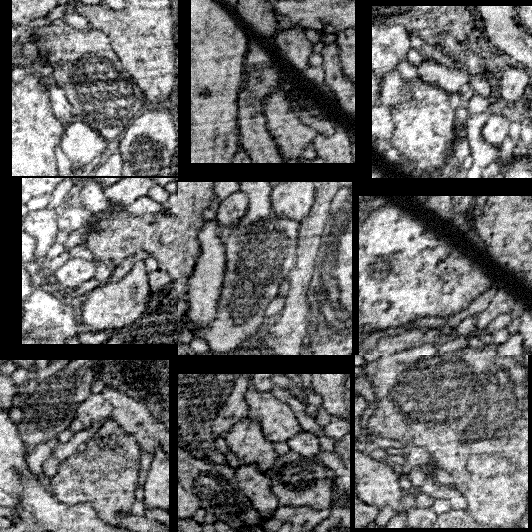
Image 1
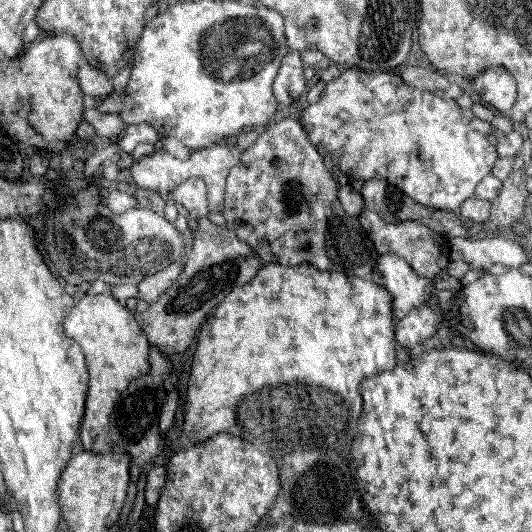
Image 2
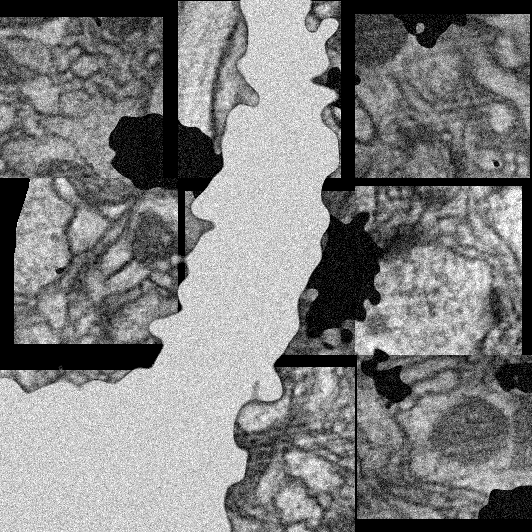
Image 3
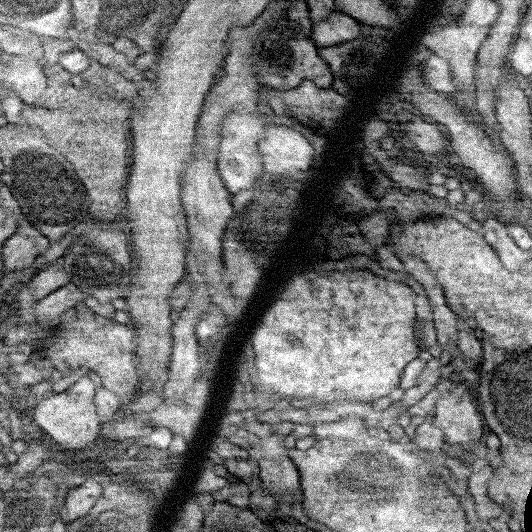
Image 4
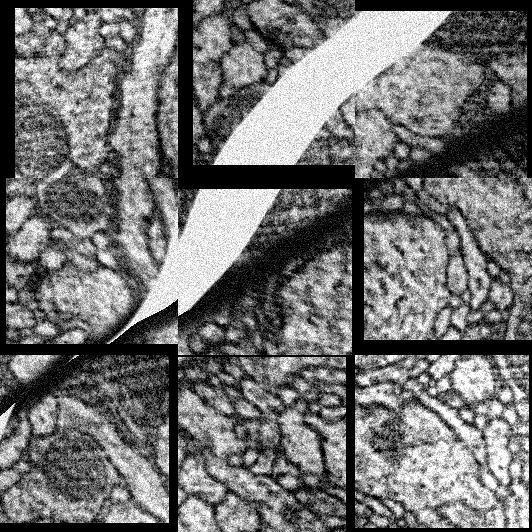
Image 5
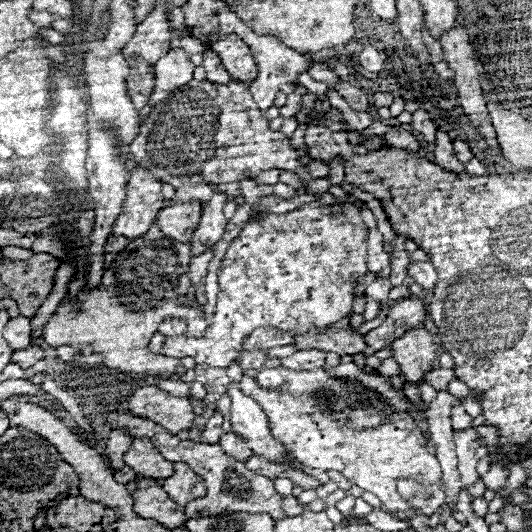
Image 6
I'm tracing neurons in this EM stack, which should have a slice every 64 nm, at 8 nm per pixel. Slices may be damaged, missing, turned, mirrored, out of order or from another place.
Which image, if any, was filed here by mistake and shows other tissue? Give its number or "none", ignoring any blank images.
2

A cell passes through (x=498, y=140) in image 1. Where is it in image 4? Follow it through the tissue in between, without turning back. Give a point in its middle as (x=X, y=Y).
(x=406, y=175)

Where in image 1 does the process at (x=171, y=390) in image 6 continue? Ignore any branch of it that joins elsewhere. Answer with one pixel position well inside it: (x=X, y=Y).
(x=262, y=381)

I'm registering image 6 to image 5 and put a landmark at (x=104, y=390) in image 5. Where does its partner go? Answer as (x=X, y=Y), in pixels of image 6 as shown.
(x=61, y=397)

